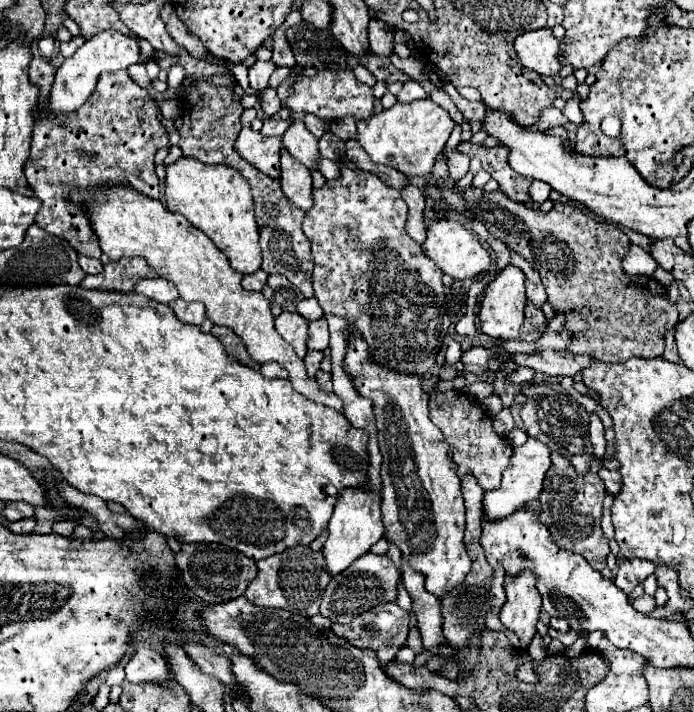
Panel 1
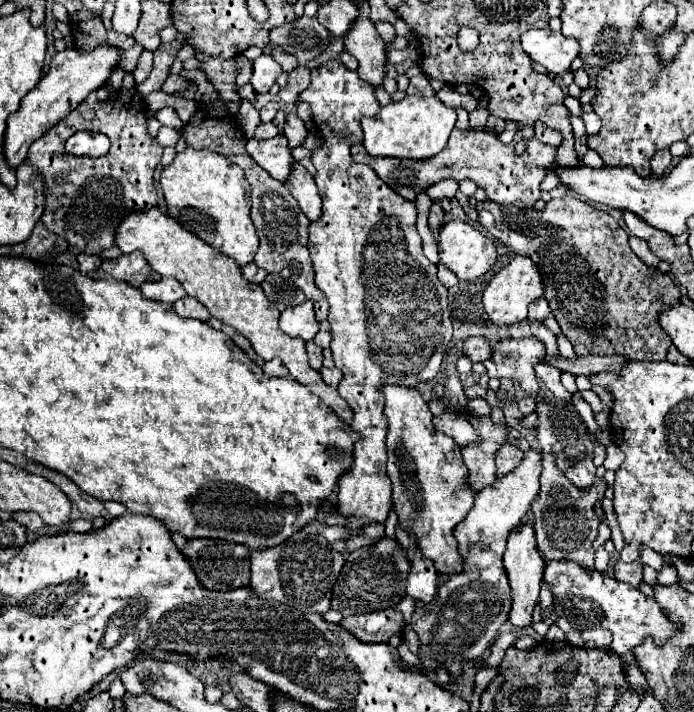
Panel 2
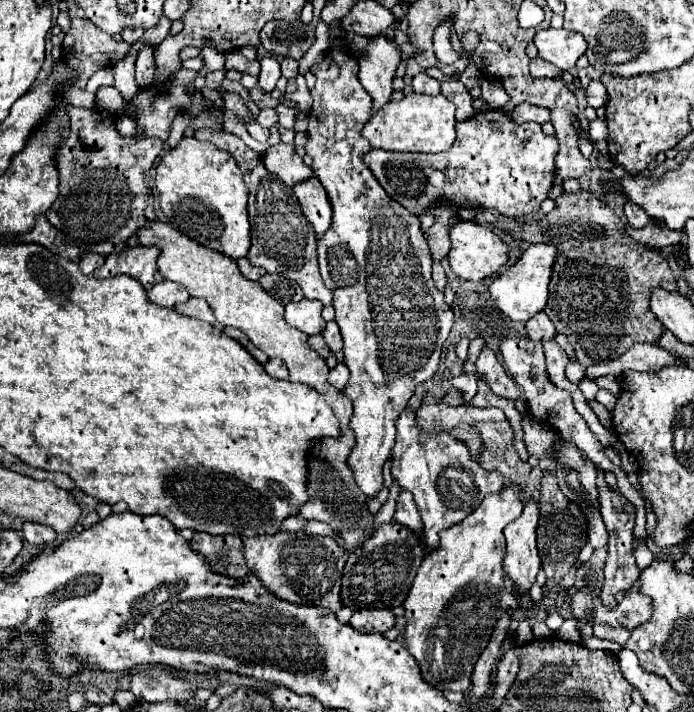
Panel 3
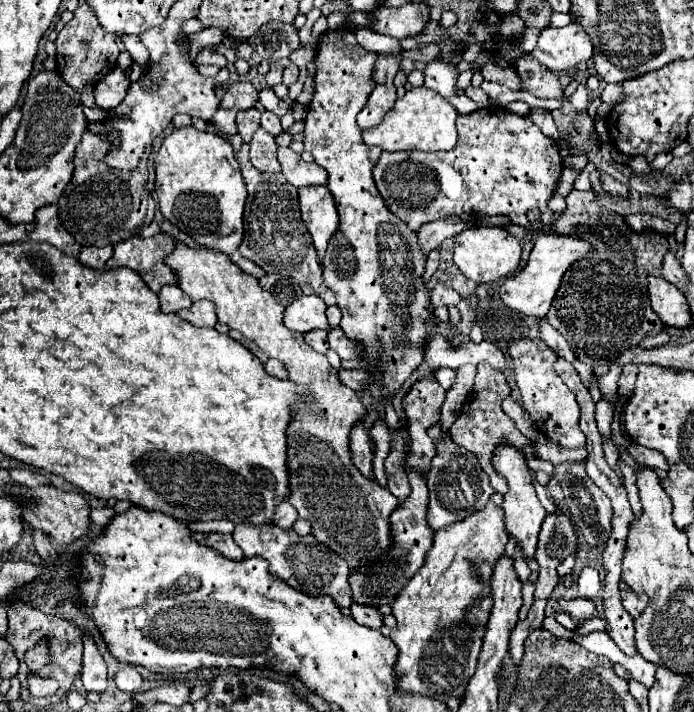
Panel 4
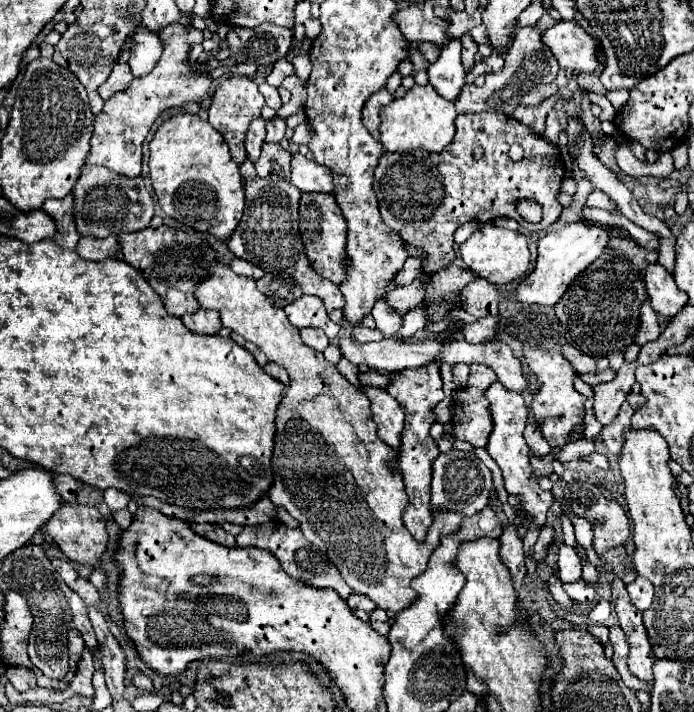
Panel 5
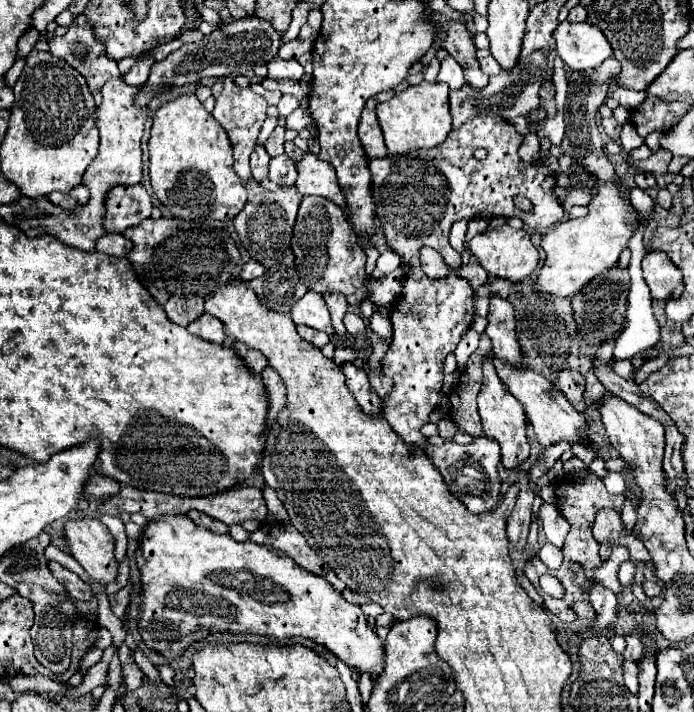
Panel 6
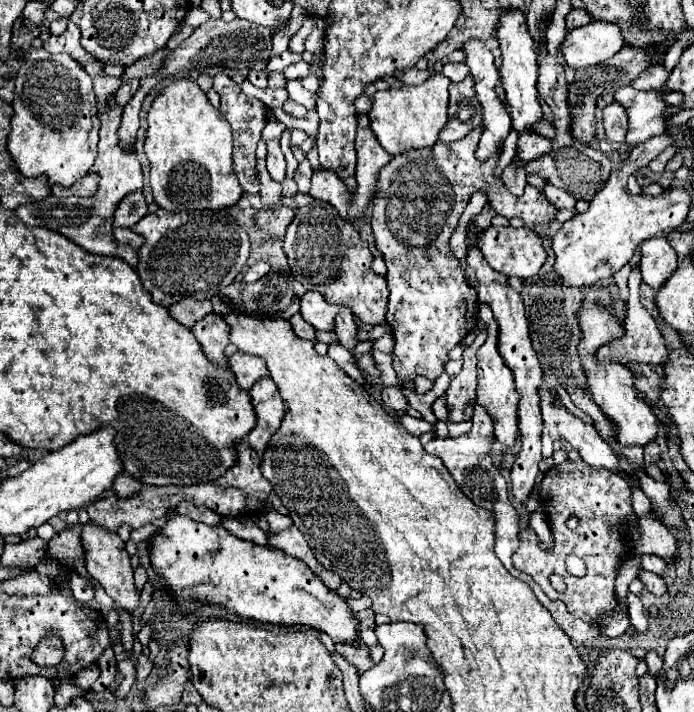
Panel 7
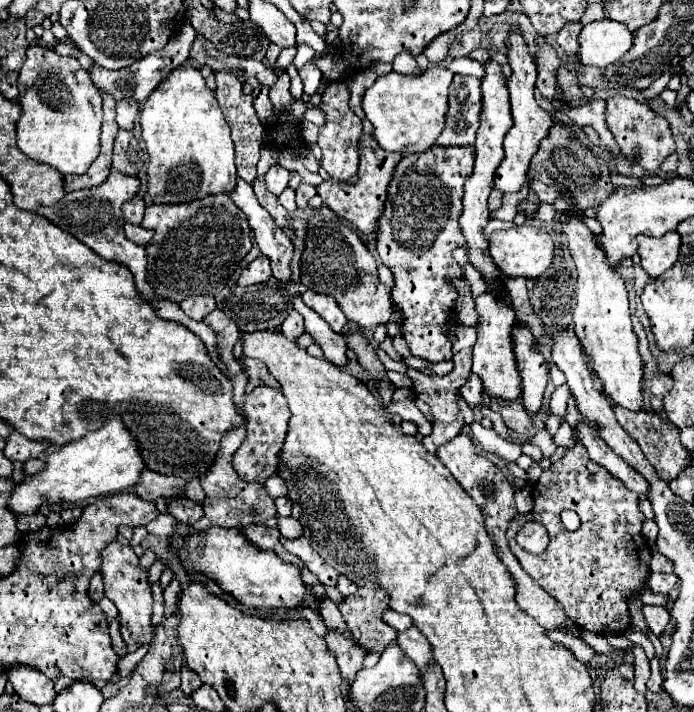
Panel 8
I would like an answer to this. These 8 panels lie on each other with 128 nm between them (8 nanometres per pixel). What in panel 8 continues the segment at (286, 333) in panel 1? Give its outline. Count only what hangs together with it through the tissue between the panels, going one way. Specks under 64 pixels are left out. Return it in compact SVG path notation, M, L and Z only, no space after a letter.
M308 290L308 292L302 294L302 300L320 318L324 318L334 332L342 332L344 330L344 326L346 326L348 320L346 320L344 312L340 310L340 306L336 304L336 300L332 296L324 296L324 294L316 294L316 292Z

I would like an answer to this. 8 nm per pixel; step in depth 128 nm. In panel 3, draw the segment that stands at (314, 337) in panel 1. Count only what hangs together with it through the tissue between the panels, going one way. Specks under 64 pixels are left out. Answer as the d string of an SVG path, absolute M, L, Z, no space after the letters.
M328 322L322 336L324 336L324 342L328 344L328 348L332 352L342 352L342 336L340 336L340 330L338 330L336 322Z

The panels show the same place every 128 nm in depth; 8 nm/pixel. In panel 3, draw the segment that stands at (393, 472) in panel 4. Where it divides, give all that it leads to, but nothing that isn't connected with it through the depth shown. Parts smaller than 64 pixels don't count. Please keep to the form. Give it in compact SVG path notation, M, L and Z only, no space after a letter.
M402 490L400 496L398 496L394 520L396 520L398 524L408 526L408 530L414 530L414 534L418 534L418 538L422 538L422 520L420 520L418 508L416 508L416 504L412 502L412 496L410 496L408 492L404 492L404 490Z

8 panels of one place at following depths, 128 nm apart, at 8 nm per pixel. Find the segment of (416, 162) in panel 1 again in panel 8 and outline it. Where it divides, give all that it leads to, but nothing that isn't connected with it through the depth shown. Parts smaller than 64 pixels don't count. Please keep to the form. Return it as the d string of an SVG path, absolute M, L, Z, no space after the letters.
M430 66L422 76L402 76L390 72L380 76L362 98L366 118L374 126L374 140L388 152L412 154L432 148L444 130L444 116L448 112L448 88L452 72L444 66Z

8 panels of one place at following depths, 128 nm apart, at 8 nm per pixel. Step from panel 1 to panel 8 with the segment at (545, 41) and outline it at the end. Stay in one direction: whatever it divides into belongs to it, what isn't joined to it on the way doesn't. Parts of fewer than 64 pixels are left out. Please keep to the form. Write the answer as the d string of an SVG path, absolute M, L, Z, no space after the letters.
M608 18L586 24L578 34L578 58L584 66L606 68L620 60L632 46L634 34L620 22Z

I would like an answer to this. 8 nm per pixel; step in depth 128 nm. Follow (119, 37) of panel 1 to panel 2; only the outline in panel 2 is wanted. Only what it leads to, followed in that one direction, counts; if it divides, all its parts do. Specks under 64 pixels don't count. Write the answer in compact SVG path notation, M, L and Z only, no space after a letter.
M100 44L98 48L82 54L78 54L72 48L58 52L52 60L50 72L44 74L38 86L22 98L20 110L8 118L8 128L4 138L4 154L8 164L12 168L22 164L30 144L40 136L44 136L46 130L50 130L54 124L64 120L64 116L68 116L72 110L76 110L90 92L100 88L100 84L104 84L104 80L110 78L114 68L118 68L120 58L122 58L120 50L112 44Z

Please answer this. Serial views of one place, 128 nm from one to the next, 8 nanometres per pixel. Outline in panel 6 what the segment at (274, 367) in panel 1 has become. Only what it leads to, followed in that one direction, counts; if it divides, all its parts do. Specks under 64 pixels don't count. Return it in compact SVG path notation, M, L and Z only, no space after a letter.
M266 366L262 372L262 380L268 388L268 402L270 402L270 410L268 410L268 424L272 424L278 416L278 412L284 408L286 402L286 386L282 382L282 378L276 374L274 368Z

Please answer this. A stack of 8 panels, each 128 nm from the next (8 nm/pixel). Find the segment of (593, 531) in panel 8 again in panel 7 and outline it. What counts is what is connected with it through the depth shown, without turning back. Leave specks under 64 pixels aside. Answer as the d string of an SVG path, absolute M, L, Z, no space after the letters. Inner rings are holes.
M566 460L564 464L552 468L544 476L542 488L540 488L540 504L552 528L554 548L546 552L540 550L536 532L528 528L520 534L520 548L514 554L514 566L520 572L530 574L532 580L544 590L548 598L560 598L572 616L586 622L600 622L602 616L616 610L614 576L618 574L622 560L628 556L626 552L628 546L626 546L626 540L622 538L622 532L616 530L612 534L610 526L618 524L628 512L632 512L630 486L626 484L626 480L622 480L614 472L608 472L606 468L592 468L586 462ZM572 516L580 520L576 530L566 528L566 520ZM570 554L576 554L578 558L584 560L588 568L586 576L574 578L566 572L564 562L566 562L566 556ZM550 574L560 574L566 580L568 590L562 594L552 590L548 582Z

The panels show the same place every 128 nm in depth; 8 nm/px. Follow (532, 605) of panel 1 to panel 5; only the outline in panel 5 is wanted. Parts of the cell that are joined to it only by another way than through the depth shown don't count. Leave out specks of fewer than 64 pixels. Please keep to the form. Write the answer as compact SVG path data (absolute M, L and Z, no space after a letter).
M494 382L486 390L486 398L490 400L490 412L492 412L492 420L494 420L494 430L490 434L486 450L502 470L506 492L510 496L518 498L516 510L524 514L524 522L536 524L536 528L542 528L546 522L546 512L552 506L554 498L552 498L552 492L544 492L538 486L538 478L536 478L534 468L530 464L530 450L528 450L524 436L522 436L522 430L526 426L526 416L528 416L528 408L524 404L524 398L518 392L508 392L500 382Z

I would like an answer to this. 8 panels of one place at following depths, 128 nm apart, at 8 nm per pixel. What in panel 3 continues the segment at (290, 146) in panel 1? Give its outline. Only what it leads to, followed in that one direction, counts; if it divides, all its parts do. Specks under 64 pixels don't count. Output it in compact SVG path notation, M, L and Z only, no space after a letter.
M278 104L278 106L276 106L276 112L278 112L278 116L280 116L280 126L292 130L292 128L294 128L294 122L296 122L296 114L294 114L294 110L292 110L290 106Z

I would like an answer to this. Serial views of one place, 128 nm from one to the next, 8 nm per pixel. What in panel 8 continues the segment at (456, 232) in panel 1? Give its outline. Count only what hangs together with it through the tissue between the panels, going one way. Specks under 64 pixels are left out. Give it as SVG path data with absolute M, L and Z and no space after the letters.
M514 226L510 230L498 230L490 236L490 252L494 264L502 270L504 276L524 276L538 278L546 272L554 258L554 240L546 230L536 226Z

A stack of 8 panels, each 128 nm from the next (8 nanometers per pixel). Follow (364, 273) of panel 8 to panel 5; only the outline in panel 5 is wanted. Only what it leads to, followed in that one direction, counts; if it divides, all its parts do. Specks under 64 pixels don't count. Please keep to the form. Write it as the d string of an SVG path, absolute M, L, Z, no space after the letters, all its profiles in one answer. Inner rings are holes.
M302 194L300 198L300 234L304 240L304 250L310 258L312 268L324 278L340 284L344 280L344 258L346 258L346 224L344 216L334 200L334 194ZM410 256L404 264L404 268L396 274L396 284L398 286L404 286L404 284L410 284L418 274L422 272L422 258L420 256Z

